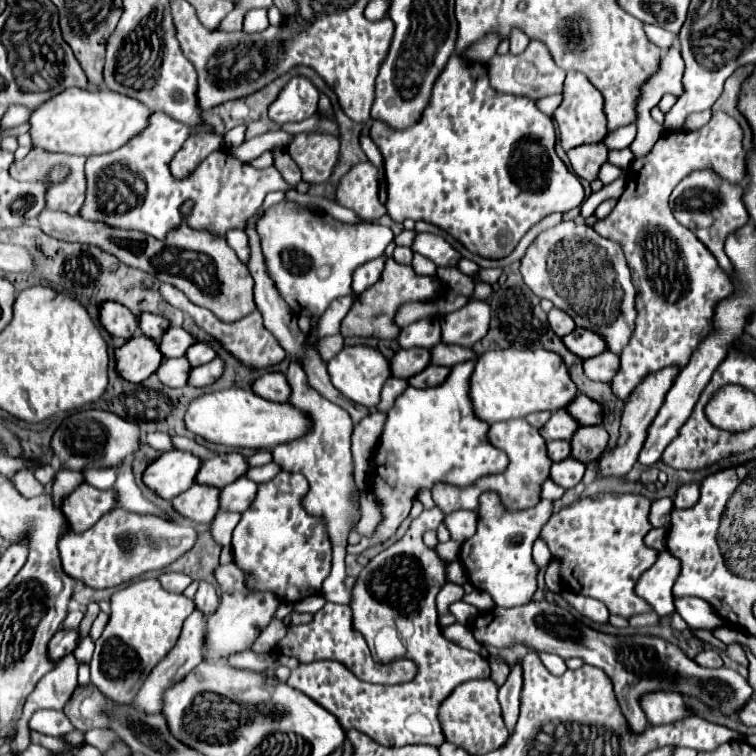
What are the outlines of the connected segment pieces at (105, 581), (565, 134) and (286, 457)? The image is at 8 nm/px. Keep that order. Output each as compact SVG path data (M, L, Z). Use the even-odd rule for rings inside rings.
M123 508L107 512L99 522L83 534L65 532L59 542L59 554L63 560L63 570L75 580L91 588L111 588L133 578L139 578L151 570L163 570L179 556L189 552L197 540L195 528L187 524L173 524L159 520L157 516L135 514Z
M567 72L565 84L563 84L563 102L553 112L553 118L557 120L559 134L561 134L561 146L565 152L571 148L601 142L607 136L607 118L603 112L603 96L597 92L597 88L581 74L581 72Z
M299 358L291 360L287 378L289 378L289 384L293 390L289 402L293 406L309 412L309 416L313 420L313 428L303 438L289 442L289 444L279 444L277 448L273 448L273 460L277 464L281 464L283 470L299 472L309 480L311 490L305 496L303 506L307 508L307 512L311 516L317 516L325 522L327 534L333 542L333 570L331 570L331 576L323 582L323 598L333 604L351 604L351 590L345 586L345 578L347 578L345 548L347 548L349 532L355 528L355 524L361 518L361 510L353 502L353 496L359 494L359 488L353 480L353 468L355 468L353 456L351 456L353 422L343 408L339 408L337 404L329 402L319 392L315 392L315 388L307 382L307 376L305 376L305 370L303 370L303 364L299 362Z

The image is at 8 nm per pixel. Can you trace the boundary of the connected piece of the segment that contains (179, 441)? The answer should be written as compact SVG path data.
M171 436L171 444L175 446L175 448L179 448L179 450L191 450L191 454L195 454L195 456L199 456L199 458L207 458L207 448L203 448L203 446L199 446L195 440L191 440L191 438L181 438L181 436Z

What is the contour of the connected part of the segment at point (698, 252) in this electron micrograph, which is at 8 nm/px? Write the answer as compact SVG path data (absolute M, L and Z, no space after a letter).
M713 112L711 122L697 132L673 132L661 136L661 140L645 158L637 158L631 162L631 166L627 168L627 184L617 200L617 206L605 220L599 220L593 226L595 232L599 232L603 238L621 240L633 274L633 284L637 288L635 330L629 344L621 352L619 376L615 376L615 380L611 382L615 396L619 396L621 400L629 398L629 394L637 388L637 384L643 382L647 374L667 366L685 368L697 346L711 334L717 304L729 298L733 292L729 276L721 270L717 258L709 252L709 248L703 246L703 242L699 242L699 238L689 228L681 226L673 218L669 196L679 180L683 180L683 176L687 176L687 172L693 172L695 168L715 168L721 176L727 176L731 182L739 184L745 172L745 152L741 148L741 140L743 132L739 124L725 112Z

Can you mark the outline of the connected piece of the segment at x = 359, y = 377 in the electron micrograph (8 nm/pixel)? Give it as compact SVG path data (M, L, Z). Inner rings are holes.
M357 344L357 346L343 346L343 350L327 364L329 376L333 386L343 392L349 400L367 406L367 408L375 408L379 404L379 394L381 388L385 384L387 378L391 378L391 366L389 360L375 348L365 346L365 344Z

